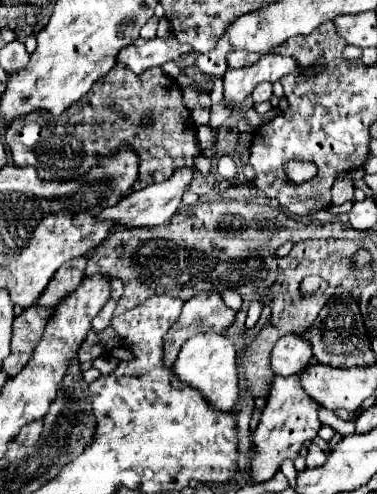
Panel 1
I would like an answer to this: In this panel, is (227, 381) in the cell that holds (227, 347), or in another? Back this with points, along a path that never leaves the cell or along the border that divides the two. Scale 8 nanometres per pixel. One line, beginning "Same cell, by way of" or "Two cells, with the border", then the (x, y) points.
Same cell, by way of (226, 364)

